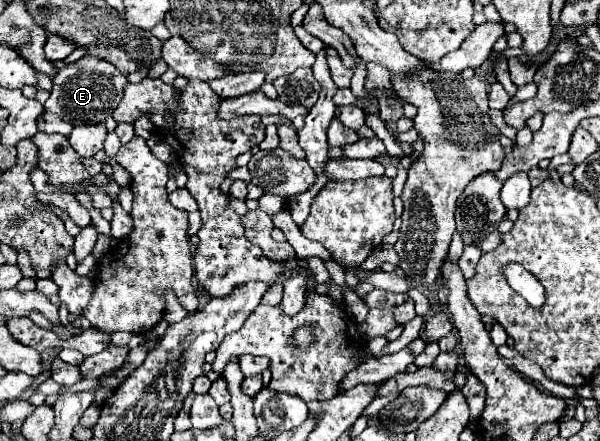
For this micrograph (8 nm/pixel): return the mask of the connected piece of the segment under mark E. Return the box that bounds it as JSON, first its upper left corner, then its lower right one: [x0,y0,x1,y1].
[44,54,128,126]

